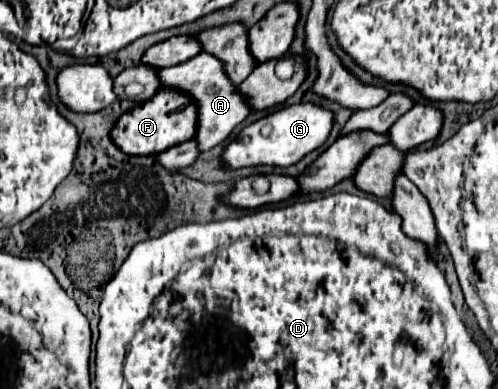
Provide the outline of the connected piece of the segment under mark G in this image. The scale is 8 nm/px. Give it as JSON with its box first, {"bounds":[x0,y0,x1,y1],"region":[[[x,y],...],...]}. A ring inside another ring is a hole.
{"bounds":[223,101,333,167],"region":[[[305,101],[297,105],[289,105],[269,113],[267,117],[247,125],[237,139],[233,139],[223,155],[227,167],[251,167],[251,165],[277,165],[289,167],[301,161],[307,153],[319,149],[333,129],[333,111],[325,109],[317,103]]]}

